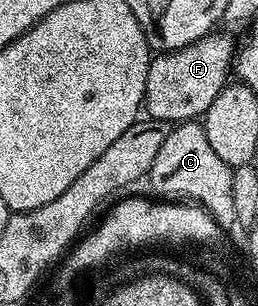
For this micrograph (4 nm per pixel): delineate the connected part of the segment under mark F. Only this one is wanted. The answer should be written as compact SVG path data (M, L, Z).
M227 33L219 34L206 35L181 49L165 51L152 58L143 98L143 107L150 118L178 125L198 120L209 105L213 105L213 97L229 82L237 54L237 43L231 40L234 38Z

